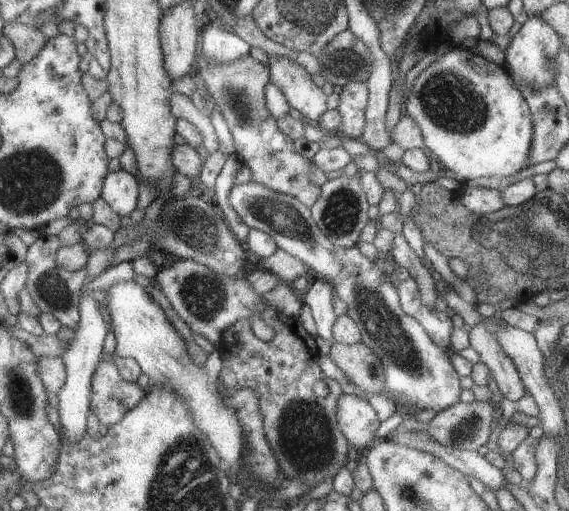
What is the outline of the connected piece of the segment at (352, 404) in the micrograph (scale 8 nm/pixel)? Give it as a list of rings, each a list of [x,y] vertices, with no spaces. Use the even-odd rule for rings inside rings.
[[[341,393],[336,399],[336,423],[342,435],[357,450],[375,440],[379,421],[368,401],[358,395]]]

